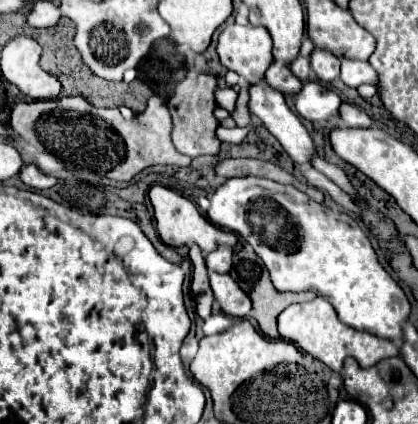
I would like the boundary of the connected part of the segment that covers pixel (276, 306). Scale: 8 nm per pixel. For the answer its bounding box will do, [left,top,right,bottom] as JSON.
[231,245,315,339]

